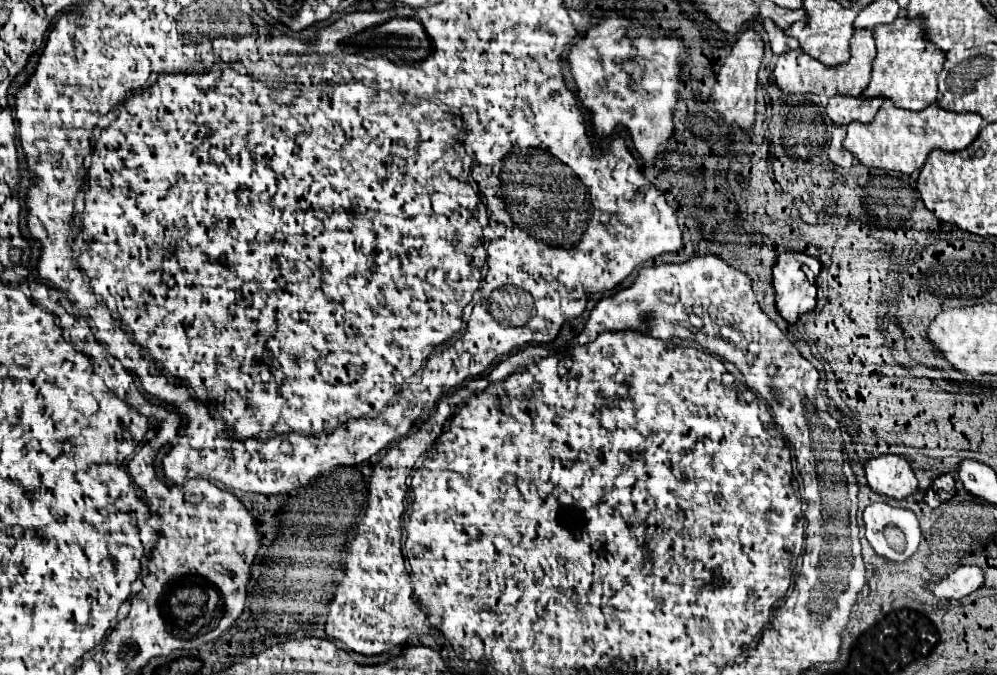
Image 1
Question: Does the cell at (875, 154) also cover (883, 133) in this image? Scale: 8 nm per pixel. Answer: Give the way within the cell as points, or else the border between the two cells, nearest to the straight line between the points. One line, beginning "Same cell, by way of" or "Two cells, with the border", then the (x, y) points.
Same cell, by way of (876, 148)

